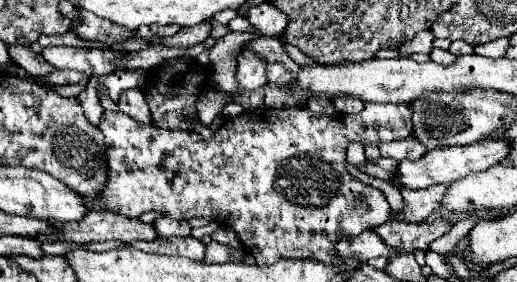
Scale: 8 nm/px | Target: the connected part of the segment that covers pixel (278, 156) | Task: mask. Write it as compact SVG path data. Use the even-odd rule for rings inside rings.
M365 104L365 110L361 114L355 114L355 116L345 116L345 114L337 114L337 116L315 116L311 110L299 110L299 108L293 108L293 110L273 110L273 108L257 108L257 110L245 110L243 114L235 116L235 118L227 118L223 122L223 126L209 138L205 140L201 134L197 132L171 132L171 130L161 130L161 128L155 128L155 126L145 126L145 124L139 124L135 120L131 120L129 116L125 116L123 112L107 112L105 110L105 116L103 116L103 122L99 124L99 130L103 132L105 136L105 152L107 152L107 182L103 186L103 190L99 190L97 198L83 198L83 204L87 204L87 210L95 210L95 212L103 212L103 210L113 210L113 212L119 212L121 216L127 216L127 218L139 218L141 214L153 210L153 212L159 212L163 216L169 216L169 218L177 218L177 220L191 220L191 218L211 218L219 224L229 224L241 244L245 246L247 252L251 252L255 256L255 262L259 266L267 266L267 264L275 264L277 260L281 258L307 258L307 254L313 254L315 260L323 260L327 264L339 260L337 252L333 250L333 244L337 240L341 240L343 236L357 236L361 234L363 230L371 230L371 228L377 228L381 226L383 222L389 220L389 214L391 214L391 208L389 208L389 202L385 200L385 194L373 186L367 186L363 182L359 182L357 178L353 178L347 170L345 170L345 150L347 150L347 144L349 142L355 142L355 136L361 136L363 144L381 144L381 142L391 142L391 140L401 140L401 138L407 138L413 134L413 128L411 128L411 108L409 104Z

